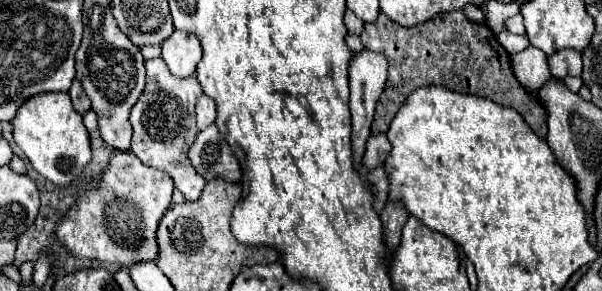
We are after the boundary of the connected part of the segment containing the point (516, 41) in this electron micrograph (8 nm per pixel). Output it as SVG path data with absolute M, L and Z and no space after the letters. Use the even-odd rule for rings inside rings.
M501 32L497 38L501 40L501 46L503 46L509 54L515 54L515 52L521 52L521 50L529 48L529 38L527 38L527 34Z

